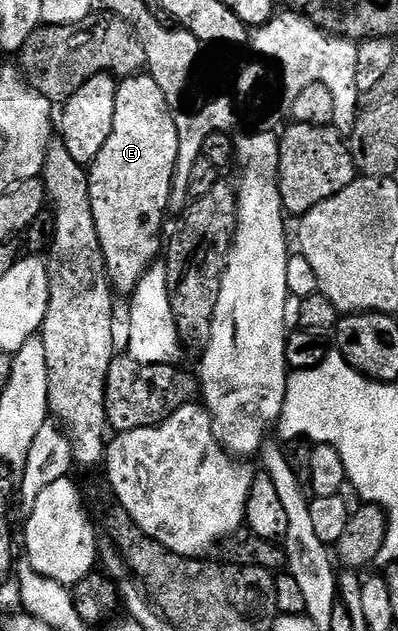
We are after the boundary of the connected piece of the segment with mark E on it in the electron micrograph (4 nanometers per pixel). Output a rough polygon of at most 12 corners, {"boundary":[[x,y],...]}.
{"boundary":[[147,72],[116,87],[88,169],[117,294],[162,253],[177,114]]}

